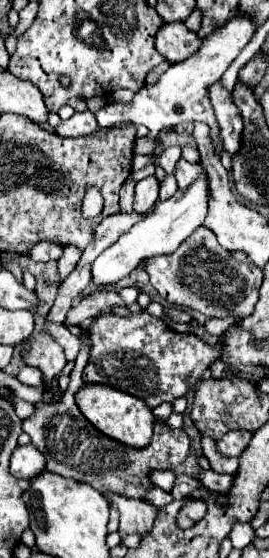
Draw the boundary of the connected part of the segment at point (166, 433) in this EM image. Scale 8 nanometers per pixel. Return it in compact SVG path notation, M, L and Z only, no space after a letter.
M68 387L62 395L62 401L56 405L36 403L36 411L30 419L22 421L22 431L30 435L32 443L46 453L50 473L70 477L82 483L92 485L100 493L114 491L124 497L142 499L146 491L154 485L148 479L150 469L174 469L180 465L190 453L190 439L182 429L168 429L164 421L156 421L152 443L144 449L126 447L106 435L98 433L90 421L80 413L78 405L74 403L74 395L78 389Z

